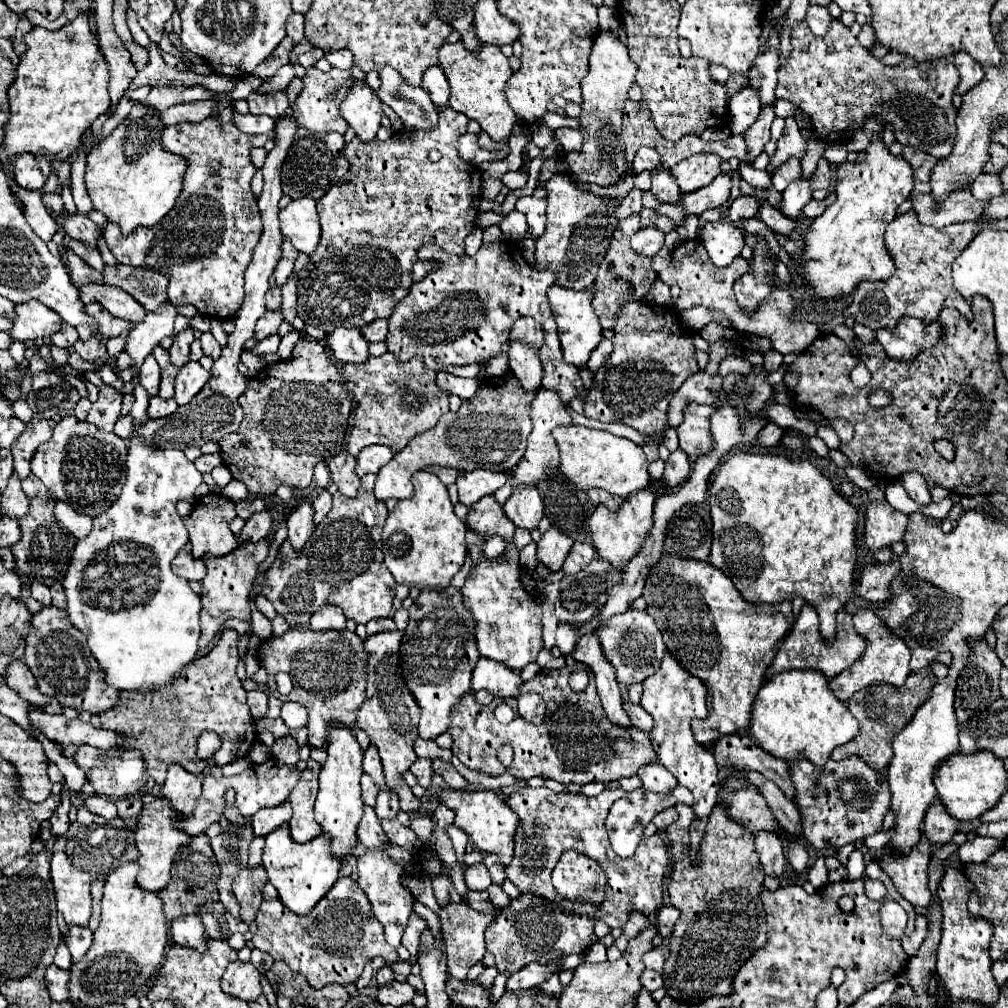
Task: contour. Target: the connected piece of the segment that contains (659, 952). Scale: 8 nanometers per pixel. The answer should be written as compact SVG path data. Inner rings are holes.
M665 945L653 947L647 955L643 955L643 963L645 963L647 969L653 969L657 973L663 973L663 965L667 961L667 955L669 955L669 951L667 951Z

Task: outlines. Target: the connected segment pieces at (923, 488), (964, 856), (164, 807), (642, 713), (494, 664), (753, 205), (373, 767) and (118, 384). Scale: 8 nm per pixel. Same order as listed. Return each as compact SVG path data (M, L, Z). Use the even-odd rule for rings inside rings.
M907 471L903 477L901 477L901 485L905 487L907 495L921 503L921 505L929 505L931 503L931 495L929 495L929 489L927 489L927 483L923 479L923 475L919 475L917 471Z
M977 837L971 843L963 843L959 847L959 859L968 863L981 863L985 859L995 853L995 849L999 849L1001 841L993 839L993 837Z
M155 797L153 803L143 807L141 819L139 819L139 829L135 831L135 841L137 841L137 849L139 849L139 859L137 863L141 865L139 871L139 887L143 889L151 889L151 891L161 891L171 875L171 865L173 865L173 857L179 853L179 849L183 845L187 845L187 841L193 839L193 835L183 833L177 823L181 821L181 815L169 805L169 801L165 797Z
M627 701L625 705L623 705L623 709L627 711L627 715L629 715L629 719L631 719L631 725L635 725L635 727L639 727L639 729L643 729L643 731L651 731L651 725L653 725L653 717L641 707L641 705L633 705L631 701Z
M481 657L473 669L473 689L485 689L495 697L517 697L521 683L521 677L499 661Z
M749 195L749 197L737 197L733 201L733 205L729 207L729 219L731 221L741 221L741 219L751 219L759 213L761 201L757 195Z
M369 745L369 749L365 751L365 757L363 757L363 771L373 777L375 785L377 785L379 789L385 789L383 767L381 767L381 761L379 761L379 755L377 755L375 745Z
M103 367L103 369L99 369L97 373L99 373L99 376L103 379L104 383L112 385L120 394L122 394L124 381L114 371L111 371L109 367Z

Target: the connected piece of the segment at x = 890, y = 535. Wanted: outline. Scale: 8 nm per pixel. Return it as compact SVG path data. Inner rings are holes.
M887 501L869 503L865 517L865 543L869 551L877 553L883 547L903 539L907 527L907 515L893 509Z

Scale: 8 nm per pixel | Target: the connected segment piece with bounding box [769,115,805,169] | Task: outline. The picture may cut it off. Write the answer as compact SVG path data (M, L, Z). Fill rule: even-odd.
M785 117L785 131L781 139L777 141L777 151L769 161L769 169L775 169L775 165L781 165L787 161L787 157L803 157L805 155L805 139L795 123L795 117Z

